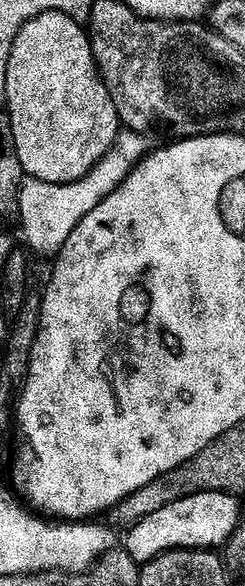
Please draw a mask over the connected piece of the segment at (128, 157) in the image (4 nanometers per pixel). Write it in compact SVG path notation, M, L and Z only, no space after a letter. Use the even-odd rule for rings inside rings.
M128 149L125 153L114 151L99 162L96 168L81 181L75 181L70 185L55 185L45 181L25 180L20 186L20 203L18 206L18 218L20 225L24 228L24 237L28 240L28 245L32 249L37 249L40 253L52 253L64 248L66 239L106 199L127 179L134 162L137 160L136 153Z

